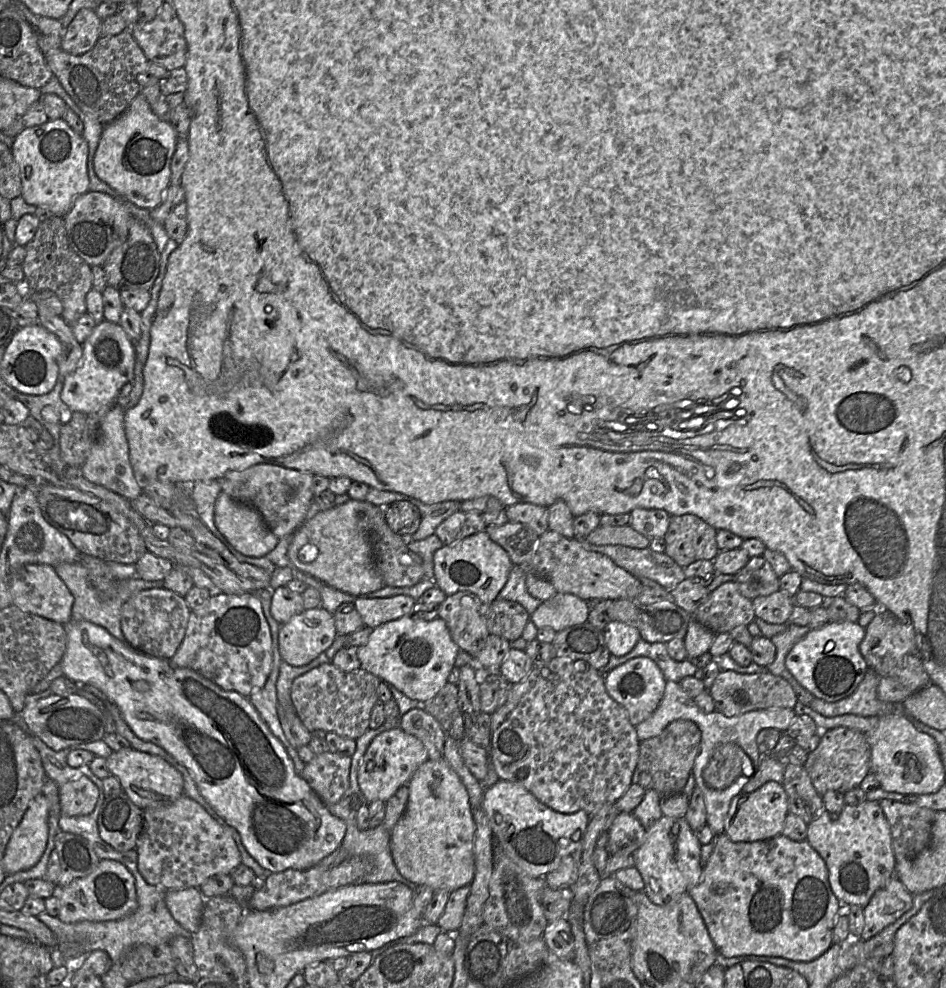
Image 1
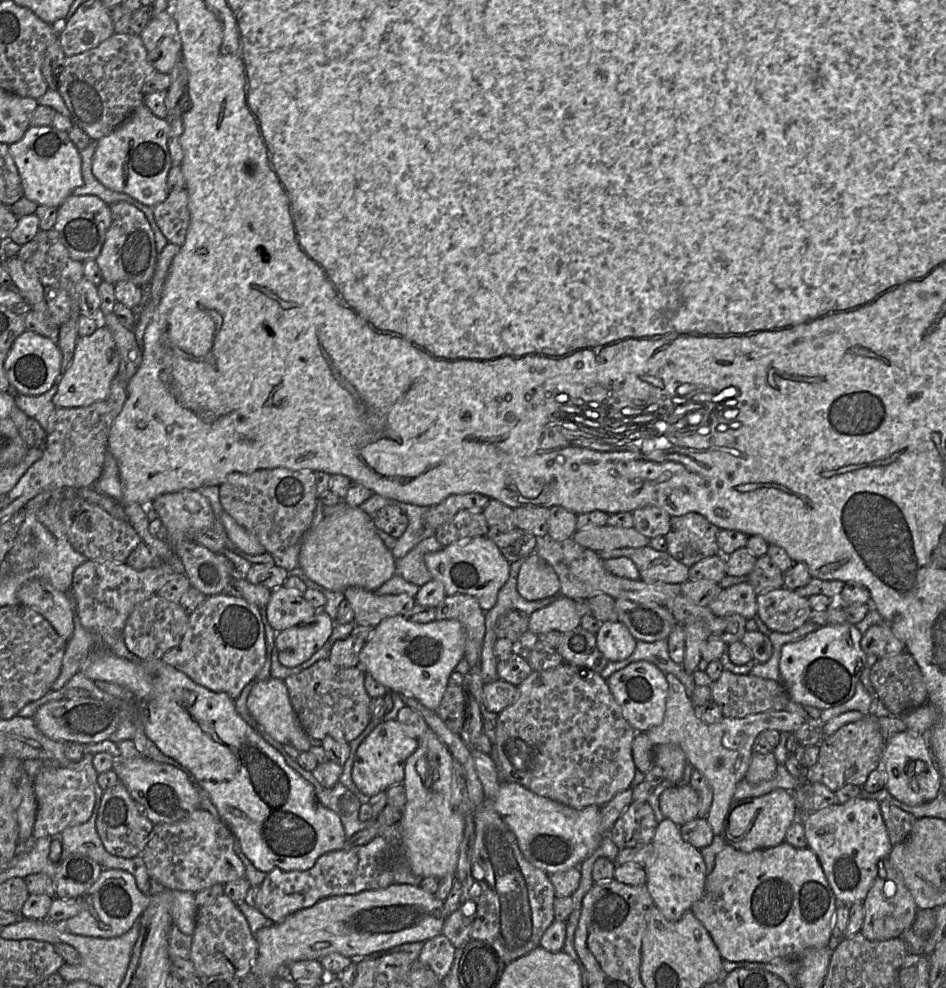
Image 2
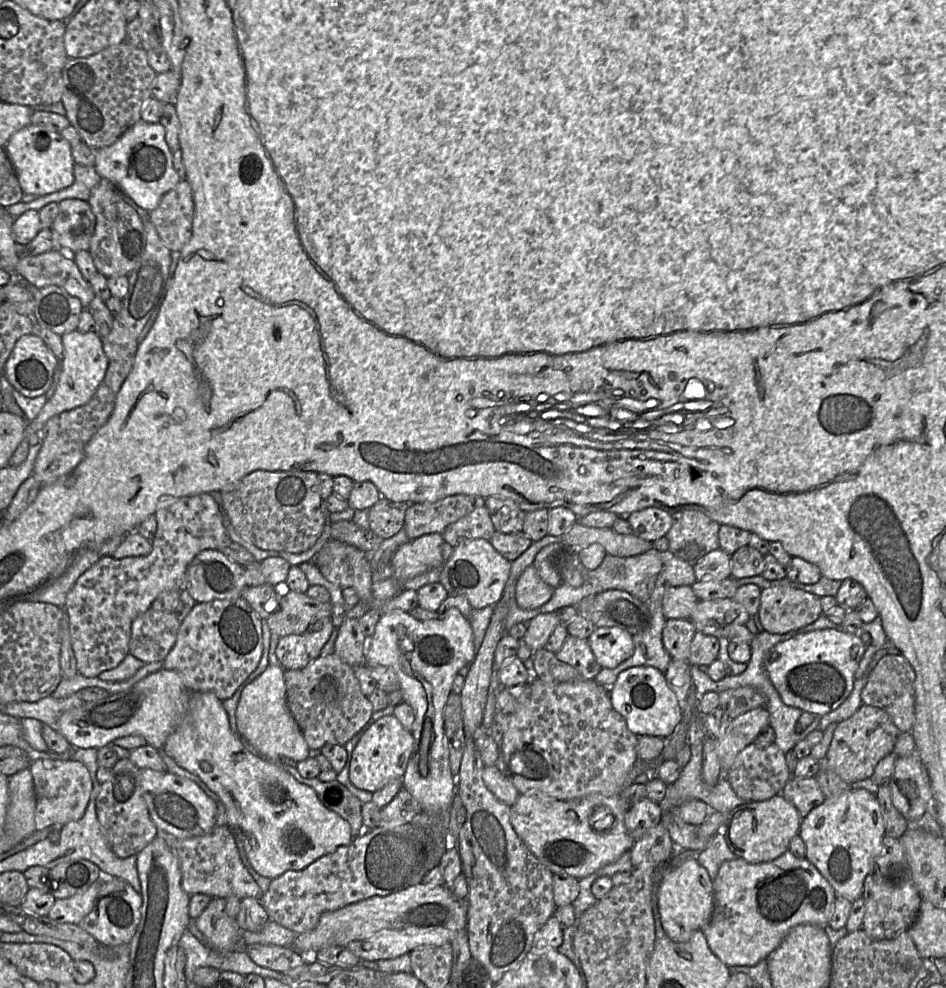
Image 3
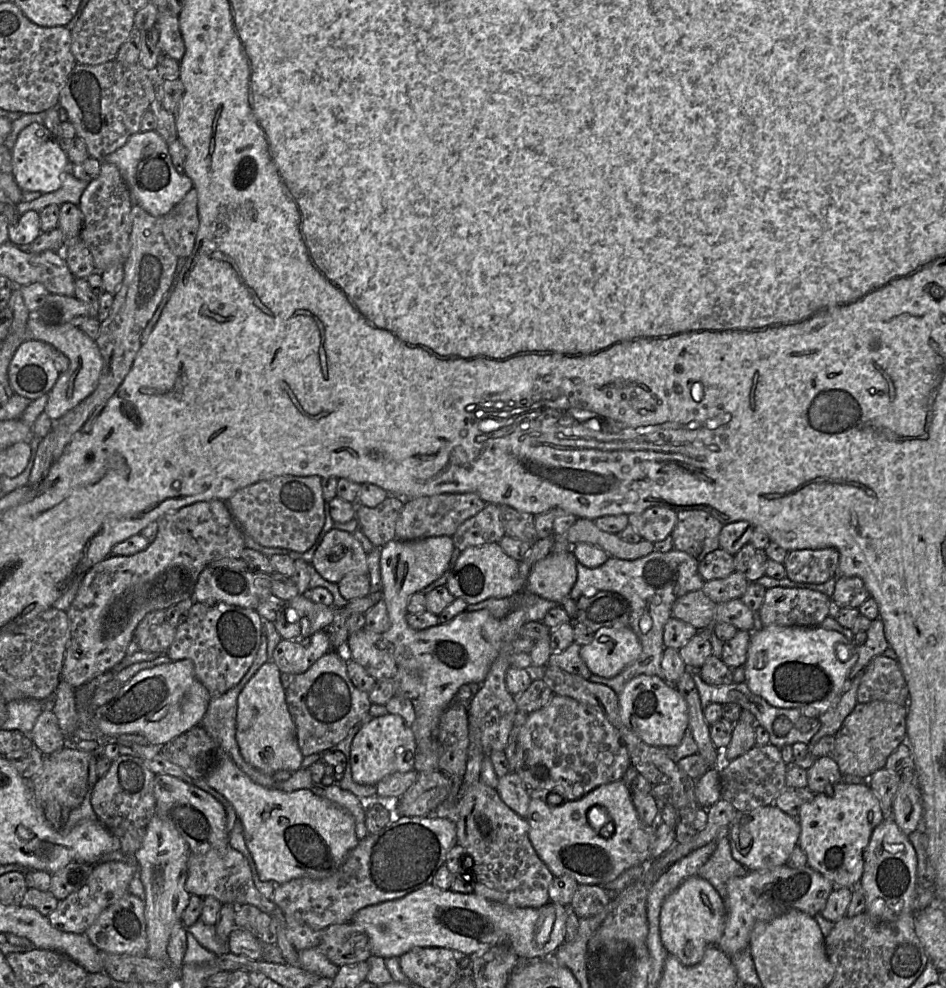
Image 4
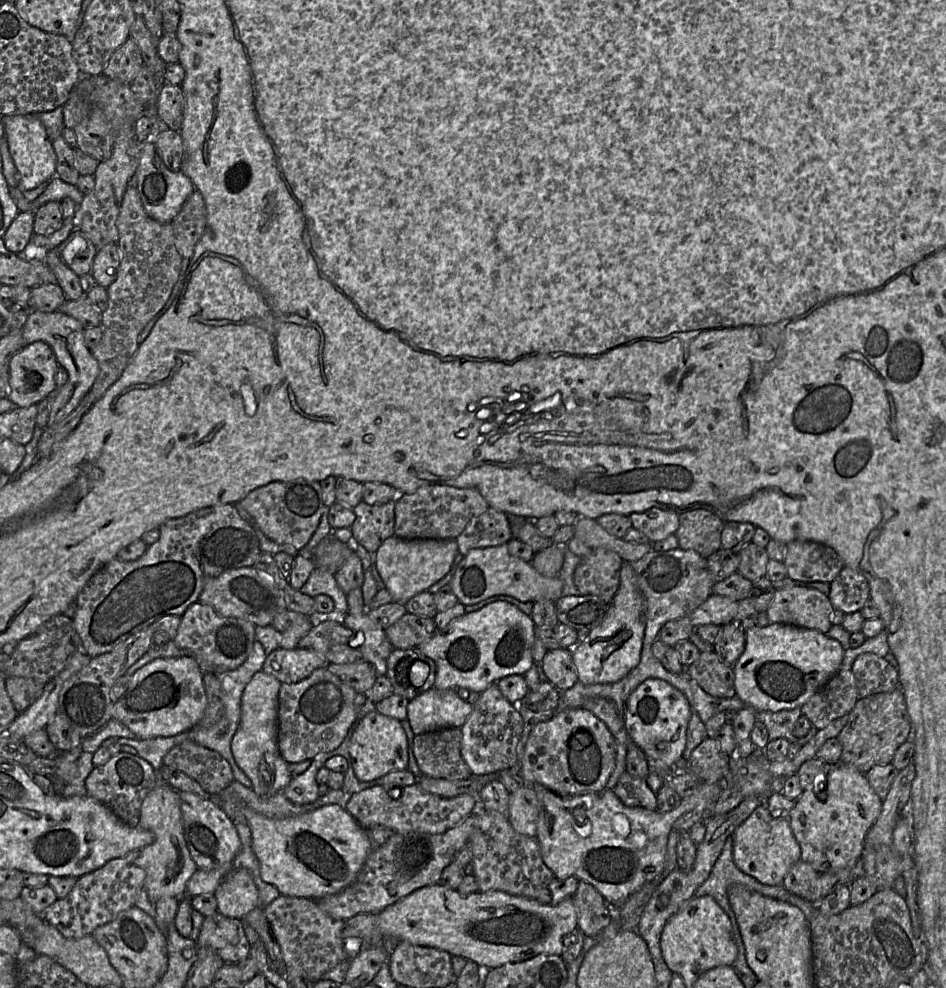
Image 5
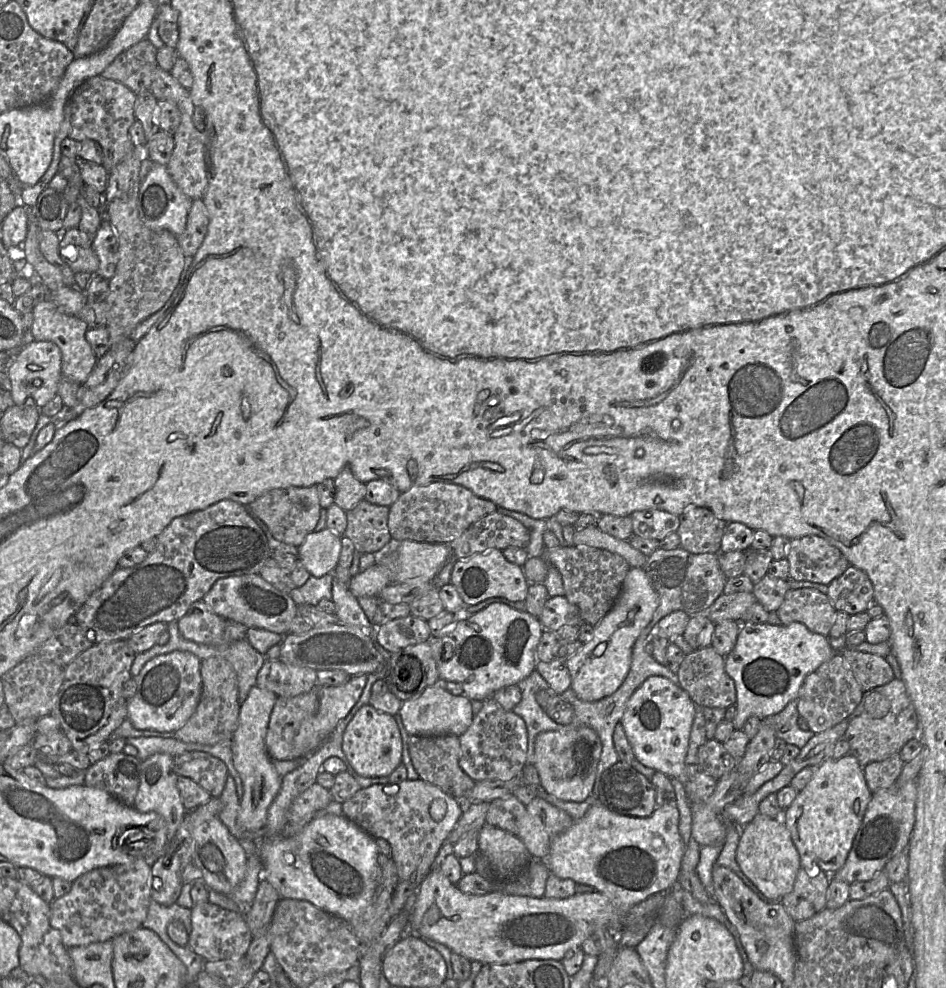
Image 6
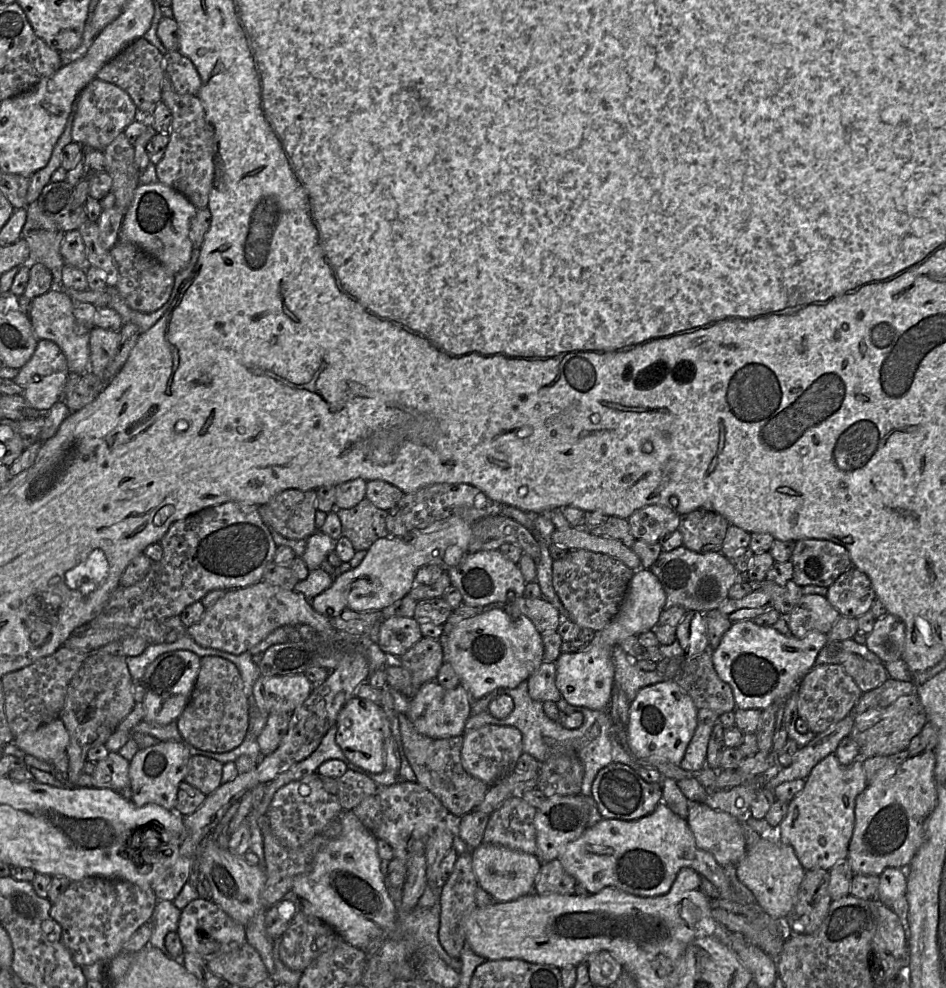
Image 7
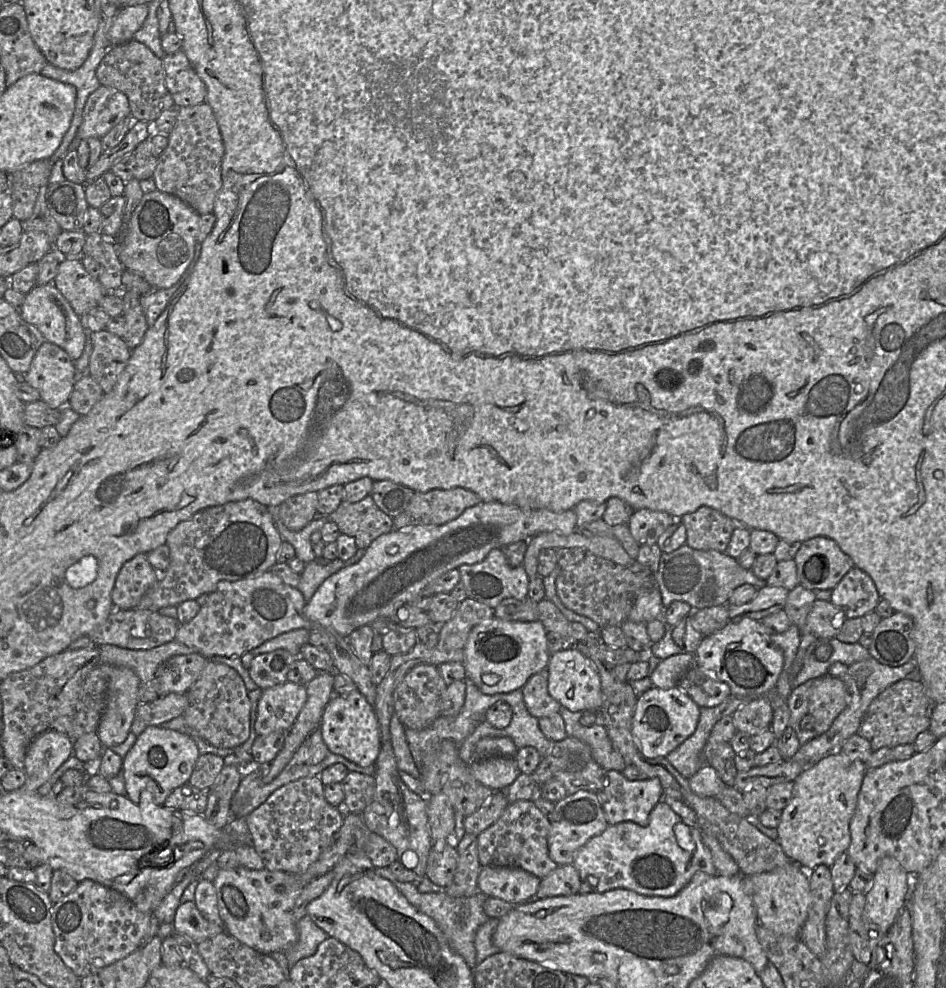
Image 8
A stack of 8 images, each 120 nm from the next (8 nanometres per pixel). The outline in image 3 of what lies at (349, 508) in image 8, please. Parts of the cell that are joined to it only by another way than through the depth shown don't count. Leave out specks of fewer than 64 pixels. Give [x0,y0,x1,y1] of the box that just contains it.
[369,496,408,539]

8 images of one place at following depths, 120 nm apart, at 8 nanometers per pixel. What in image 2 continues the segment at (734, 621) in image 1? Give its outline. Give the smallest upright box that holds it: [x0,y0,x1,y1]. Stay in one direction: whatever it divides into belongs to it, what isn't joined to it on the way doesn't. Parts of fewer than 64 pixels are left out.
[708,582,757,620]

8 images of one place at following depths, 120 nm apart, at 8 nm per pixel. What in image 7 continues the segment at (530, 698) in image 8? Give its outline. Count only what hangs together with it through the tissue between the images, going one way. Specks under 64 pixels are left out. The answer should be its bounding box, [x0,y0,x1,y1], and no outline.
[528,661,562,702]

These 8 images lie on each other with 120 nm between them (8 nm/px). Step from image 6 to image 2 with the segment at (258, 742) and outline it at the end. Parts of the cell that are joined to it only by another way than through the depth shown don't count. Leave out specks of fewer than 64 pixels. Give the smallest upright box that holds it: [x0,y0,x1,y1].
[247,677,312,752]

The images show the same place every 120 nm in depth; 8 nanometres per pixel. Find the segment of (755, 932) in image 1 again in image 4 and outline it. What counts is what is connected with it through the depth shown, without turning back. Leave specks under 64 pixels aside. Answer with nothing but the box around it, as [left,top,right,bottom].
[717,864,835,956]

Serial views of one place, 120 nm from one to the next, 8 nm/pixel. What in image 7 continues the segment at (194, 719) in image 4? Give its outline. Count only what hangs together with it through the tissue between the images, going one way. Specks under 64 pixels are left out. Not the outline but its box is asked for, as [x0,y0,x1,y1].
[142,650,201,725]

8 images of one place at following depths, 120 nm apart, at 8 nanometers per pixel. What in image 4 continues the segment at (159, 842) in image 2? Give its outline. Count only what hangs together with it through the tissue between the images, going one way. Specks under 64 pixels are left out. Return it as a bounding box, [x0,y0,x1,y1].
[185,844,301,967]

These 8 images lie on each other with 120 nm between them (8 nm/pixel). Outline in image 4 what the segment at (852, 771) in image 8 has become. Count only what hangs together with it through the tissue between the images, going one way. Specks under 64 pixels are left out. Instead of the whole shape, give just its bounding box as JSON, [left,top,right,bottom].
[797,781,884,888]

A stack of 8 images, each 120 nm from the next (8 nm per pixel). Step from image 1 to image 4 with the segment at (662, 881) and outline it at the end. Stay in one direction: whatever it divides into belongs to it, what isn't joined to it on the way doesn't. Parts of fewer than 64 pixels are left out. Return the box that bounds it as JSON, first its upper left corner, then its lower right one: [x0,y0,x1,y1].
[660,875,726,966]

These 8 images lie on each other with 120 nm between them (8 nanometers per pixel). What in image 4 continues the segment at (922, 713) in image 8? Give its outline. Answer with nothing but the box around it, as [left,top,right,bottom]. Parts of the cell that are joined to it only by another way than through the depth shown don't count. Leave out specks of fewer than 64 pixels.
[831,701,907,779]

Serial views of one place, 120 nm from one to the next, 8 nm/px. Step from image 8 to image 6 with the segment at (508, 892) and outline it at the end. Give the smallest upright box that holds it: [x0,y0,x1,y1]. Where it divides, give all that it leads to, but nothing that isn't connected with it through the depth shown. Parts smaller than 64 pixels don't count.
[476,823,532,882]

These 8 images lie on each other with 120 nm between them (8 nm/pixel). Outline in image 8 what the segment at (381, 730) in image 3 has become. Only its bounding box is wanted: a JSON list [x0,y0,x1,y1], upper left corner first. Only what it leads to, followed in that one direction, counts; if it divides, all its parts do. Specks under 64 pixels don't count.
[320,692,380,767]

